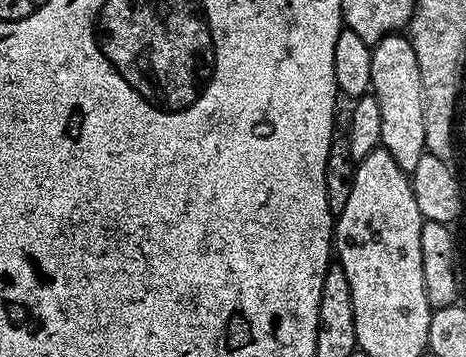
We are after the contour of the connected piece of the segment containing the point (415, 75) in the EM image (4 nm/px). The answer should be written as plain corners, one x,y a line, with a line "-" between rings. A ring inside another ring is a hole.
402,33
390,34
374,43
371,51
371,88
377,104
381,107
381,146
397,160
401,169
411,171
417,168
417,160
425,153
425,104
421,92
421,68
417,68
417,52
413,52
410,37

